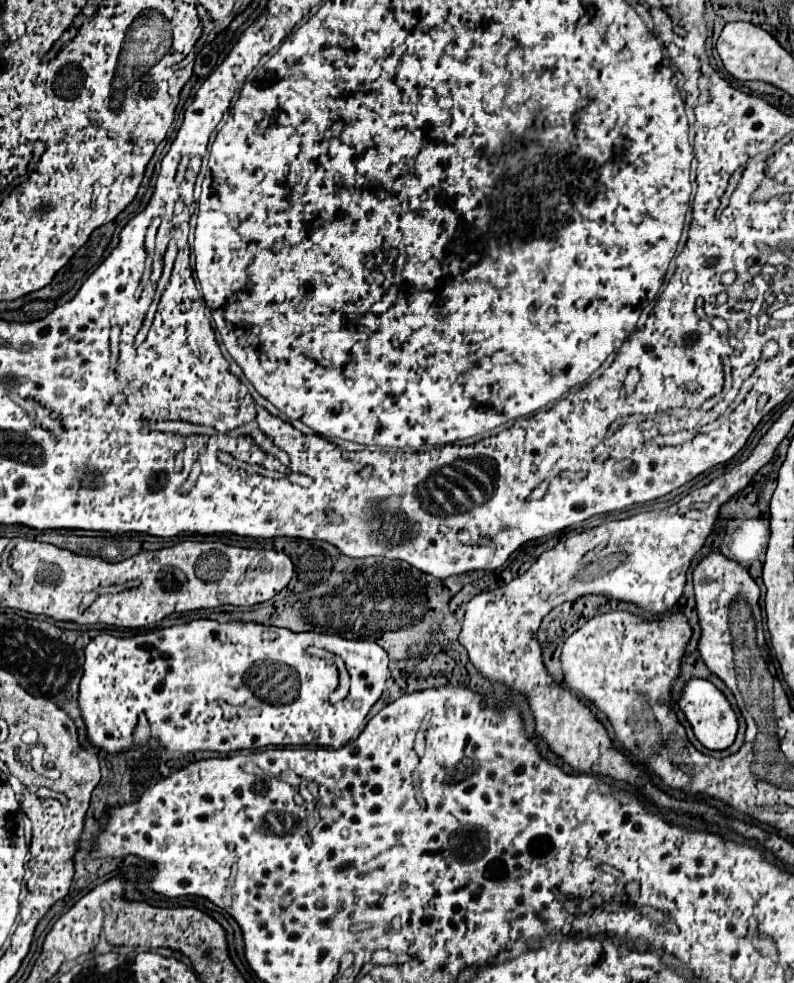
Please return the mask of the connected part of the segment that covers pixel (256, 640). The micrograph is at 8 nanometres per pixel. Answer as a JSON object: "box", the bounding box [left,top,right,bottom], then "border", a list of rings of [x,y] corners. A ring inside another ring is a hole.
{"box":[78,619,391,755],"border":[[[192,619],[190,623],[184,625],[172,625],[166,629],[156,629],[150,633],[142,633],[142,635],[132,635],[132,637],[114,637],[108,633],[102,633],[98,637],[94,637],[86,649],[86,663],[84,663],[84,675],[80,681],[80,691],[78,691],[78,709],[82,713],[82,719],[86,723],[86,733],[88,733],[88,741],[106,751],[106,753],[122,753],[128,749],[134,749],[134,729],[138,725],[138,715],[146,713],[146,719],[150,723],[152,729],[152,737],[158,739],[158,743],[176,755],[188,755],[194,751],[216,751],[216,753],[230,753],[230,751],[242,751],[242,749],[260,749],[260,747],[268,747],[268,745],[320,745],[320,747],[342,747],[348,741],[354,741],[362,729],[366,727],[366,715],[370,711],[370,707],[380,699],[382,691],[384,691],[384,683],[391,676],[389,669],[388,653],[380,647],[374,645],[370,641],[348,641],[338,635],[324,635],[324,633],[294,633],[290,629],[284,627],[270,627],[270,625],[254,625],[248,621],[230,621],[230,623],[218,623],[212,619]],[[334,657],[342,657],[344,665],[348,667],[352,685],[350,691],[346,695],[346,699],[338,701],[338,703],[330,703],[330,693],[338,687],[338,669],[334,665]]]}

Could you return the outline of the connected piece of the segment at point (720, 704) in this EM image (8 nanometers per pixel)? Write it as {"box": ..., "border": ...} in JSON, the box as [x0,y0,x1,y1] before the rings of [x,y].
{"box":[678,679,738,749],"border":[[[690,679],[684,685],[684,691],[678,699],[680,711],[686,715],[688,723],[692,725],[692,731],[696,739],[708,747],[708,749],[728,749],[734,743],[736,731],[738,731],[738,721],[736,715],[728,703],[728,699],[718,691],[710,681],[706,679]]]}

